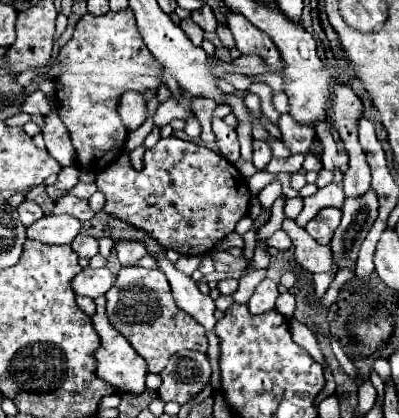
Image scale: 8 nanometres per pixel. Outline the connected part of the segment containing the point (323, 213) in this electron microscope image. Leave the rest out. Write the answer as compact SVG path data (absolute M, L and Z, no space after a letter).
M321 208L317 212L317 216L313 220L309 220L305 230L309 232L309 236L315 242L329 244L331 238L333 238L335 228L339 226L339 220L341 220L341 212L337 208Z

